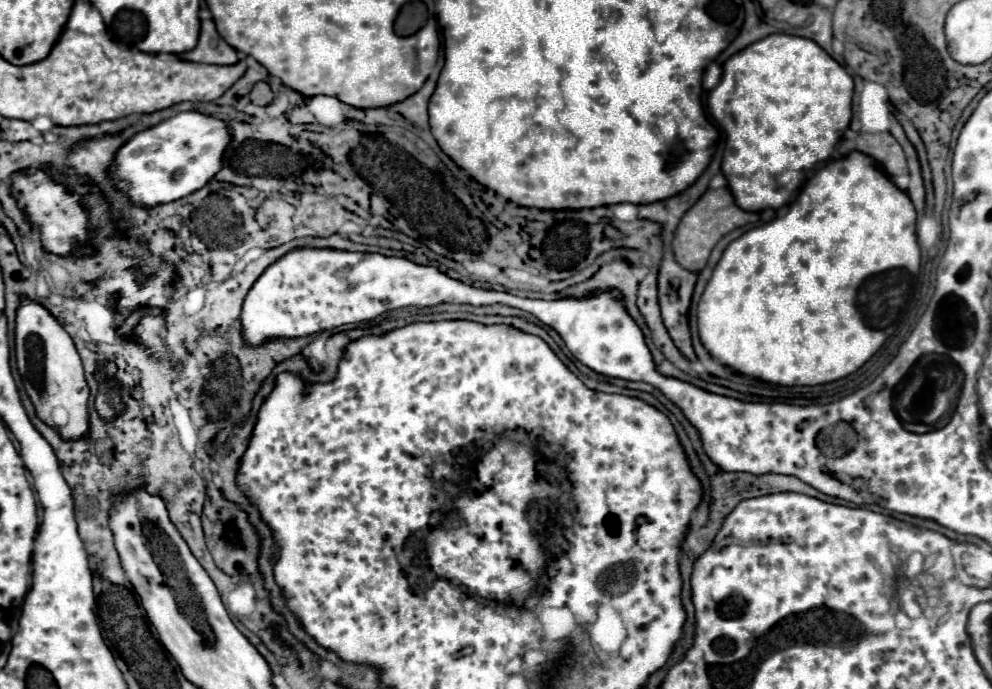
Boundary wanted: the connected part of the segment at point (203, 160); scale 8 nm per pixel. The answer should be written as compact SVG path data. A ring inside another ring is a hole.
M180 112L124 142L112 158L110 176L132 204L156 208L200 190L222 168L222 154L230 140L232 130L224 122L200 112Z

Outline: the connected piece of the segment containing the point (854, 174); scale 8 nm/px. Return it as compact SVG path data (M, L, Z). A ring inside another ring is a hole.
M852 152L850 156L842 160L832 160L824 168L820 168L808 180L808 184L804 186L804 190L800 192L798 200L794 202L788 214L748 230L724 250L698 304L700 342L704 344L704 348L712 358L736 370L742 376L758 378L762 382L772 382L778 386L828 384L856 372L878 348L882 347L886 338L894 334L900 310L906 304L906 298L910 294L910 288L918 270L920 270L920 248L916 242L916 210L912 200L908 198L906 192L896 188L882 170L878 170L874 160L868 160L868 156L864 156L862 152Z

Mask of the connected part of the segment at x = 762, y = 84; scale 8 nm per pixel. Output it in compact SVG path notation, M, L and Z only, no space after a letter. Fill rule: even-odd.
M770 34L734 54L724 64L720 84L708 96L708 108L726 132L722 174L736 206L746 212L782 208L804 182L806 170L824 162L834 152L852 118L852 92L852 76L810 38Z

